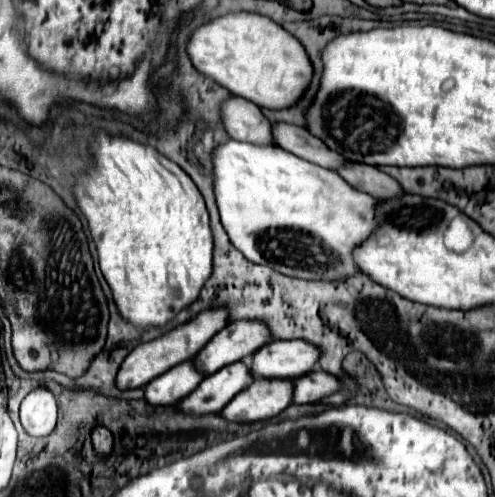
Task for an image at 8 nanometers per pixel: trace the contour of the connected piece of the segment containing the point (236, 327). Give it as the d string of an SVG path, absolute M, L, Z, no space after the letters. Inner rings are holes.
M238 320L230 322L222 332L218 332L194 358L198 368L208 376L216 370L234 364L238 360L248 360L260 346L270 338L270 330L258 320Z

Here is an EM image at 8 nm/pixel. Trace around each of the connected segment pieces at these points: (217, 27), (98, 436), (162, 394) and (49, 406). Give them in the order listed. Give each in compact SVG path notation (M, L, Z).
M250 12L226 14L200 26L188 40L188 56L196 70L216 80L234 96L270 110L296 106L314 74L312 62L298 38L274 20Z
M98 425L93 428L91 439L99 456L106 457L111 454L114 438L110 430L102 425Z
M186 360L186 362L170 368L162 376L154 378L152 382L148 382L144 398L152 406L156 406L156 404L160 404L160 406L178 404L202 380L204 380L202 374L198 374L198 370L194 370L194 360Z
M34 388L20 406L20 420L24 430L34 438L48 436L56 426L56 410L56 398L48 388Z

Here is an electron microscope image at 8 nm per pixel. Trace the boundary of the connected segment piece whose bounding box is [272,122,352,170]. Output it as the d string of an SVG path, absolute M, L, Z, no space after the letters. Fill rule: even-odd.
M280 122L280 124L272 126L272 132L274 132L274 140L280 148L284 148L312 164L318 164L322 168L338 170L352 162L348 158L342 158L342 154L334 154L334 150L326 148L324 142L320 138L314 138L306 128Z

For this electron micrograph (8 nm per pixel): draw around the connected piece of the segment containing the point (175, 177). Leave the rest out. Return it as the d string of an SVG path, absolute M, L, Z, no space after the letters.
M76 130L84 136L92 136L92 144L94 144L94 170L90 170L88 174L80 176L76 180L76 186L74 186L74 196L78 200L78 206L80 210L84 212L86 220L88 220L88 226L90 226L90 234L92 234L92 240L96 242L96 248L98 248L98 262L100 262L100 270L106 278L106 282L110 284L112 288L112 294L114 294L114 302L120 310L120 314L124 318L128 318L132 324L136 326L164 326L176 312L180 312L182 308L186 308L188 304L192 304L198 294L200 294L200 288L204 286L204 282L210 278L212 274L212 232L210 232L210 224L208 224L208 210L204 206L204 198L202 194L198 192L198 188L194 186L194 182L188 178L188 174L178 168L172 160L166 160L166 156L162 156L160 152L156 152L154 148L150 146L142 146L138 142L132 142L128 138L110 138L106 132L98 132L98 134L92 134L90 130Z

